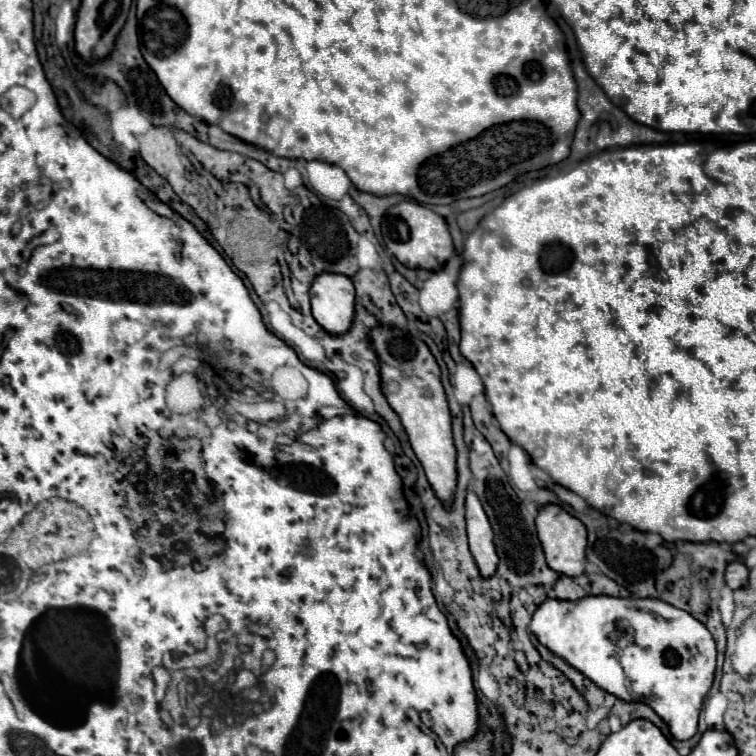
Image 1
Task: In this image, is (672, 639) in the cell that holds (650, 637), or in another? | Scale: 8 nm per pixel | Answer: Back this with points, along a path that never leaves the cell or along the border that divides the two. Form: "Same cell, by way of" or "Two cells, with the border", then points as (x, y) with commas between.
Same cell, by way of (662, 635)

